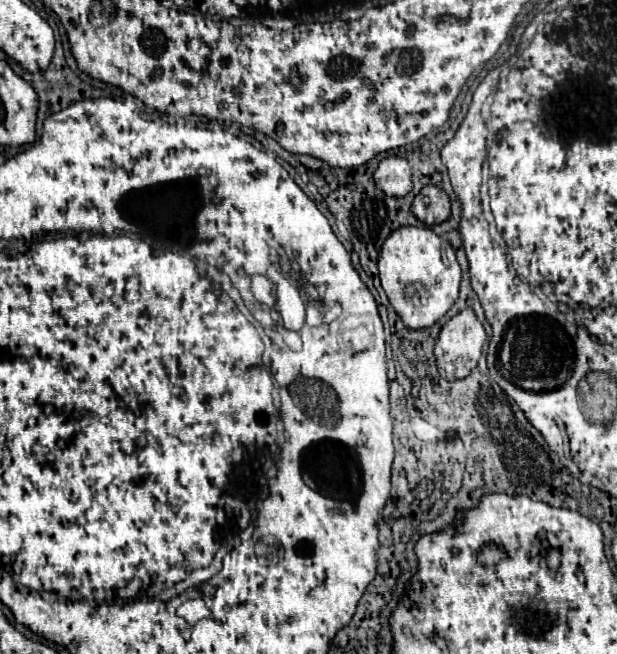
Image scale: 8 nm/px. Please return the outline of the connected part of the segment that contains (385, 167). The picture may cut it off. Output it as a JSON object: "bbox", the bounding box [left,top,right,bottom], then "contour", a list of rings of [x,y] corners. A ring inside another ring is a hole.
{"bbox":[374,156,412,196],"contour":[[[400,156],[384,158],[374,172],[374,182],[386,196],[406,196],[412,190],[412,170],[408,160]]]}

